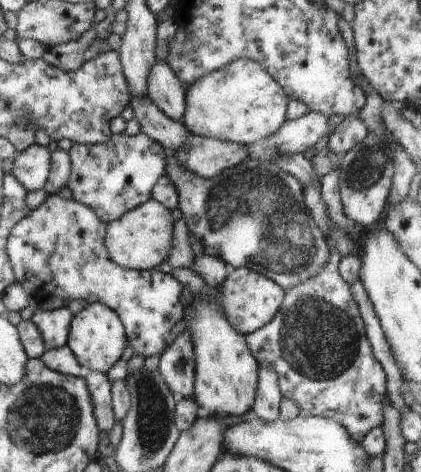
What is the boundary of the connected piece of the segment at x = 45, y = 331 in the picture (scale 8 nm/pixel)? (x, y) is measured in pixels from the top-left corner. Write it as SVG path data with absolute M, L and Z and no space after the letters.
M65 304L53 311L42 311L35 307L31 321L41 331L45 347L50 350L66 345L72 318Z

